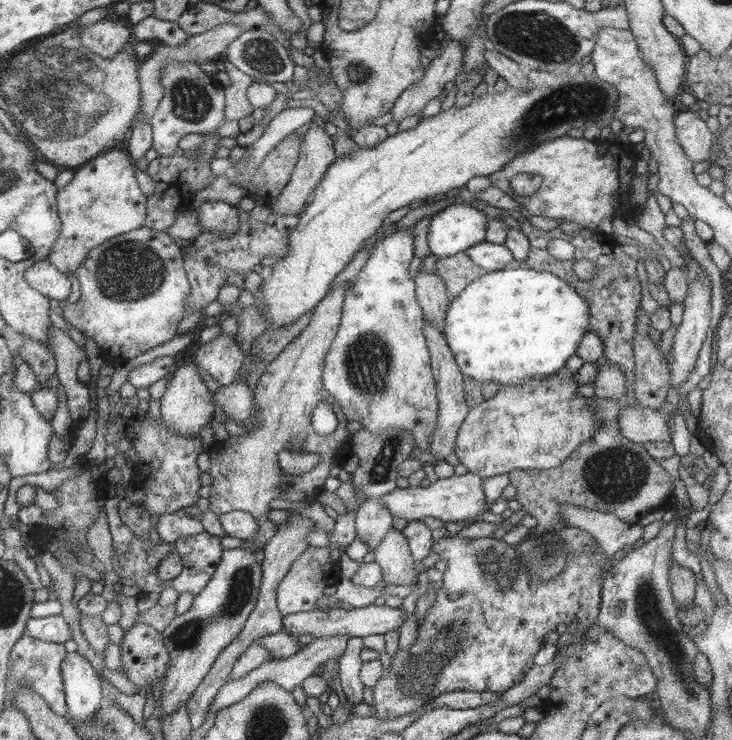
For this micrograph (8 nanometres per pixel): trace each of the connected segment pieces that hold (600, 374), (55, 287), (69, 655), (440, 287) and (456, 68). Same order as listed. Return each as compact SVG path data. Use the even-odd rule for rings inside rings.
M608 363L597 368L594 376L595 397L612 398L623 401L628 387L626 387L626 374L617 364Z
M48 259L29 263L31 268L26 272L26 280L30 285L52 300L62 301L68 298L71 294L71 283L64 272L52 266Z
M67 652L61 664L61 675L68 709L67 716L78 724L94 720L93 716L105 702L105 698L102 694L101 678L92 663L77 652Z
M418 272L414 279L415 296L422 306L423 316L430 326L436 326L440 334L444 334L448 308L451 307L451 298L448 296L444 281L438 274Z
M451 40L446 48L441 48L439 57L432 59L427 74L420 82L408 87L395 106L391 108L392 122L400 123L408 116L414 116L434 97L444 92L444 86L454 81L456 75L460 74L463 68L464 45L459 40Z

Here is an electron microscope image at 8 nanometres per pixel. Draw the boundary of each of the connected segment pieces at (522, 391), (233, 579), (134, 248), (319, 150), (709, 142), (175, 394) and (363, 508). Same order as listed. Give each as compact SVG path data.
M564 366L554 375L532 379L520 386L499 385L494 398L472 407L465 422L460 425L453 452L459 462L471 473L485 479L518 469L549 469L562 464L601 425L601 420L593 412L592 398L579 396L577 389L580 385L576 383L575 375Z
M246 548L223 549L216 572L208 584L193 598L190 608L163 630L163 641L169 650L169 667L163 674L160 704L164 716L176 712L201 686L219 655L245 627L255 610L262 590L262 564Z
M142 226L112 237L88 252L86 260L80 263L74 276L80 282L82 296L74 304L68 303L61 310L61 316L66 323L92 338L107 357L106 361L113 366L136 358L176 336L178 322L184 314L184 302L187 302L186 296L190 294L191 282L182 266L180 248L164 231Z
M312 125L304 134L303 148L301 148L301 155L299 162L292 171L291 180L287 186L283 188L281 194L273 201L271 210L276 214L295 214L302 212L302 208L312 199L316 188L321 183L321 180L326 175L328 168L337 159L336 152L332 146L331 135L324 131L324 125Z
M680 108L673 118L677 141L686 153L686 156L694 162L706 161L716 150L714 145L714 133L706 125L706 121L700 119L696 108L689 111Z
M185 359L185 362L169 380L165 394L160 400L160 410L161 420L167 424L170 432L175 432L180 436L192 436L192 434L198 434L204 428L204 424L212 418L214 406L212 406L210 390L202 382L202 378L194 366L194 361L188 364L187 359Z
M379 498L366 499L355 514L356 537L366 543L368 552L363 558L364 563L374 562L376 548L385 539L393 528L393 520L390 510Z

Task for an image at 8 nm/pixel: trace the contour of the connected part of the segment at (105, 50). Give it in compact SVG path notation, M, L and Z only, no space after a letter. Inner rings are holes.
M116 17L105 18L84 26L81 31L82 44L98 56L118 56L130 40L130 30Z

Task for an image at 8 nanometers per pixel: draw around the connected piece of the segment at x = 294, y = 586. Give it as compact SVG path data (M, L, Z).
M309 546L301 557L295 560L291 570L284 576L278 588L278 607L283 616L316 609L318 607L316 600L318 600L318 596L322 596L324 588L337 584L340 580L341 570L338 563L330 559L331 549L332 547L318 548Z

